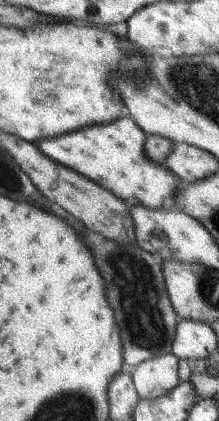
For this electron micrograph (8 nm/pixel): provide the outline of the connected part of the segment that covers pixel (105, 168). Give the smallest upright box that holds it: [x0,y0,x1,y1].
[41,118,181,210]

